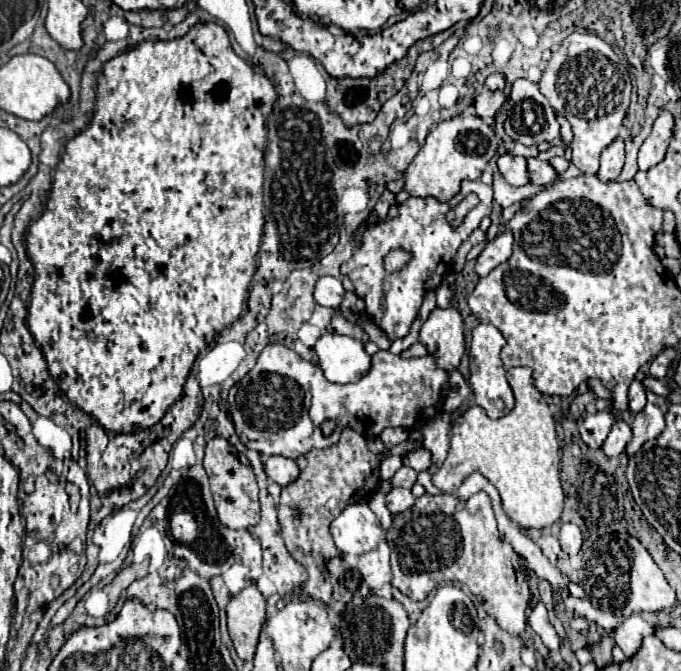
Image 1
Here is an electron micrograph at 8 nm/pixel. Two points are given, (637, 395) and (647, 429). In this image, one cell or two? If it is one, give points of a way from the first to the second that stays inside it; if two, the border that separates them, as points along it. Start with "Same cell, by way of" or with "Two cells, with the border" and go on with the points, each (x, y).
Two cells, with the border (631, 417), (638, 415), (638, 413), (640, 413), (640, 411), (642, 411), (642, 409), (646, 406), (646, 389)

